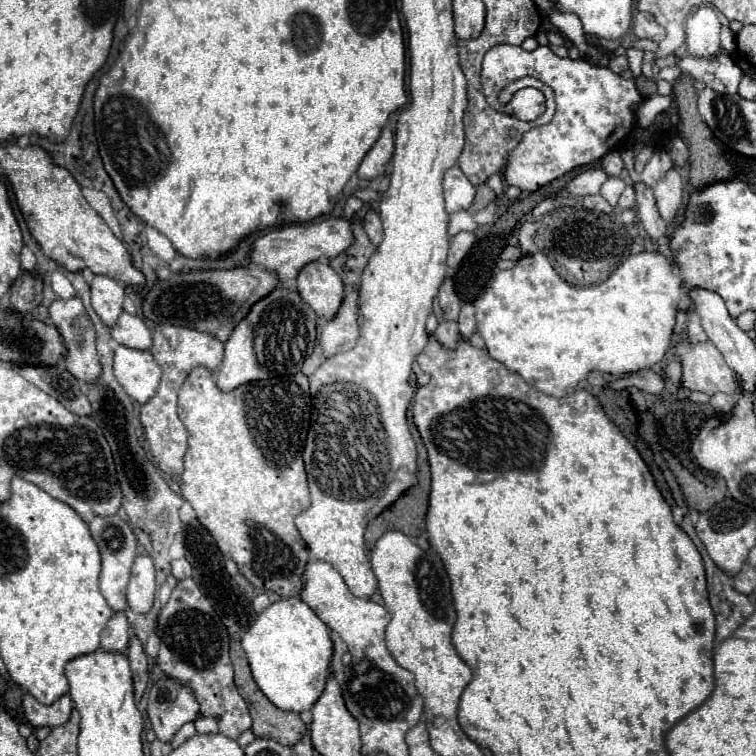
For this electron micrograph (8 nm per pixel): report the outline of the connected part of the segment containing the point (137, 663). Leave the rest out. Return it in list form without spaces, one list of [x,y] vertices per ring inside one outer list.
[[[133,636],[131,638],[131,646],[127,650],[127,658],[131,662],[131,672],[133,672],[133,684],[135,684],[135,700],[139,702],[145,686],[147,686],[147,656],[143,652],[141,642]]]

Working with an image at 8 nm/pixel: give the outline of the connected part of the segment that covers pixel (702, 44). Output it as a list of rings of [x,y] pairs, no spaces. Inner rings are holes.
[[[711,6],[697,8],[685,24],[687,34],[687,50],[691,56],[711,58],[719,52],[719,30],[721,24],[717,20],[717,10]]]

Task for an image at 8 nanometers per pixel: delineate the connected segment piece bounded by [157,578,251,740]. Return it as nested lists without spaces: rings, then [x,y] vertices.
[[[185,578],[181,580],[173,592],[169,602],[161,608],[157,618],[157,634],[161,638],[161,648],[157,656],[159,668],[193,688],[195,698],[201,706],[201,716],[217,718],[221,726],[221,734],[237,740],[241,732],[251,728],[251,716],[245,700],[237,692],[233,684],[233,666],[229,660],[229,636],[225,632],[223,622],[215,614],[209,600],[201,594],[199,586]]]

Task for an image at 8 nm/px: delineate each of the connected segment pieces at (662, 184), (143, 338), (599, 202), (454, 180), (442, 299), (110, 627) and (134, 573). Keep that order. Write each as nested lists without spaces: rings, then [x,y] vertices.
[[[671,168],[653,188],[655,198],[657,198],[657,208],[659,214],[663,216],[665,222],[671,222],[681,206],[681,194],[683,194],[683,182],[681,176],[677,174],[675,168]]]
[[[121,312],[117,324],[111,328],[111,336],[127,348],[137,348],[137,350],[151,348],[149,328],[145,326],[145,322],[139,316],[131,316],[127,312]]]
[[[599,194],[597,196],[585,196],[583,198],[583,206],[589,210],[597,210],[597,212],[611,212],[613,208],[607,204],[607,200],[603,200]]]
[[[453,166],[451,170],[445,172],[445,210],[457,212],[457,210],[467,210],[471,206],[471,200],[475,196],[475,186],[471,186],[471,182],[465,178],[465,174]]]
[[[451,278],[443,280],[443,284],[439,288],[439,294],[437,294],[437,300],[439,300],[439,306],[443,308],[445,320],[457,320],[457,316],[459,316],[459,298],[453,290],[453,280]]]
[[[115,612],[105,630],[101,632],[101,648],[109,650],[109,652],[123,652],[127,650],[127,642],[129,642],[129,622],[125,612]]]
[[[147,554],[137,556],[131,568],[131,580],[127,586],[127,606],[137,614],[147,614],[153,606],[155,594],[155,568]]]

